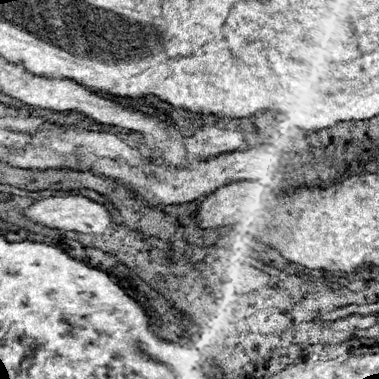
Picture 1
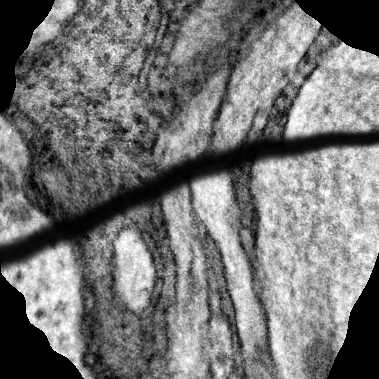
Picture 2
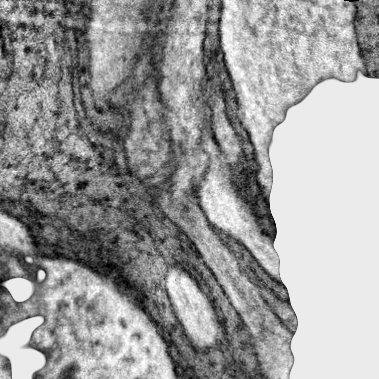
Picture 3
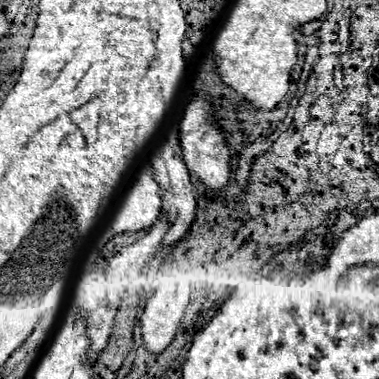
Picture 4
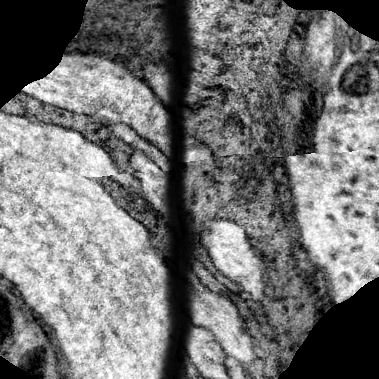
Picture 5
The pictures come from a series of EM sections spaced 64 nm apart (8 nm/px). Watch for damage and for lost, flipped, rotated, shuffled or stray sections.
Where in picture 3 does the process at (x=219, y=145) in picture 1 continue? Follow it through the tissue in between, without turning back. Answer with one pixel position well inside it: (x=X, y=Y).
(x=220, y=125)

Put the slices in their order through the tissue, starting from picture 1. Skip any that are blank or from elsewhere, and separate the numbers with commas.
1, 4, 3, 2, 5

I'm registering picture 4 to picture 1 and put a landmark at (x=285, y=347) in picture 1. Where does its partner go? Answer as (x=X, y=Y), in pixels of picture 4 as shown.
(x=355, y=136)

